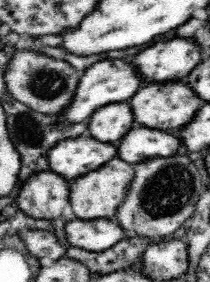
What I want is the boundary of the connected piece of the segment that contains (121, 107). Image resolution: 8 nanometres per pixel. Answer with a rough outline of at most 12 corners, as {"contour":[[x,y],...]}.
{"contour":[[105,105],[91,115],[88,135],[119,141],[133,125],[131,107]]}

